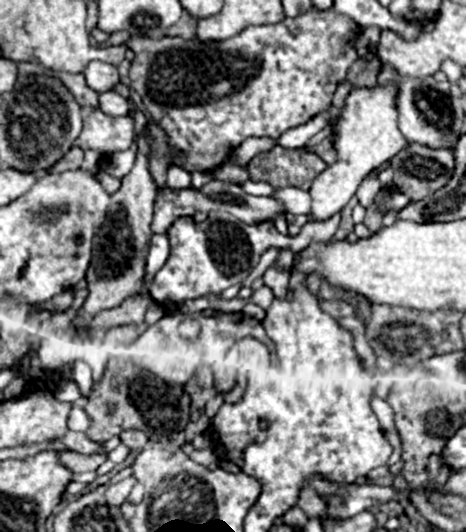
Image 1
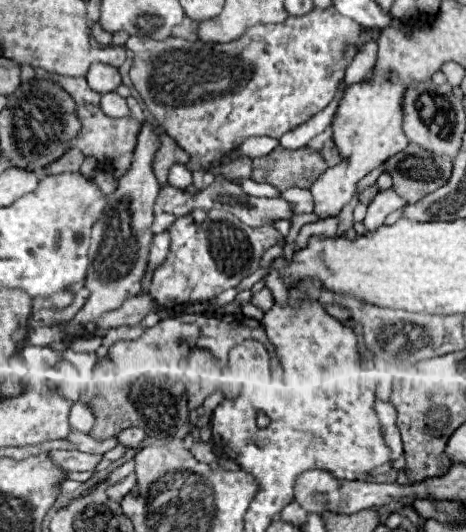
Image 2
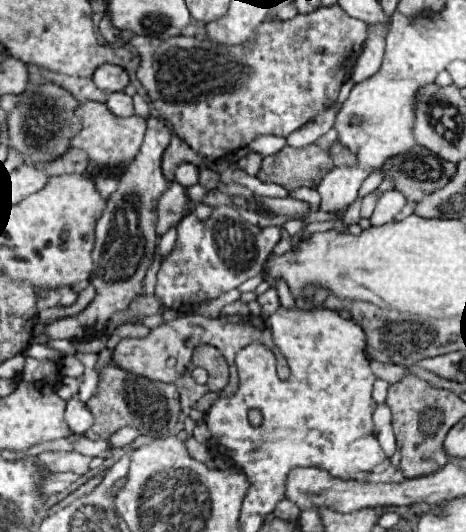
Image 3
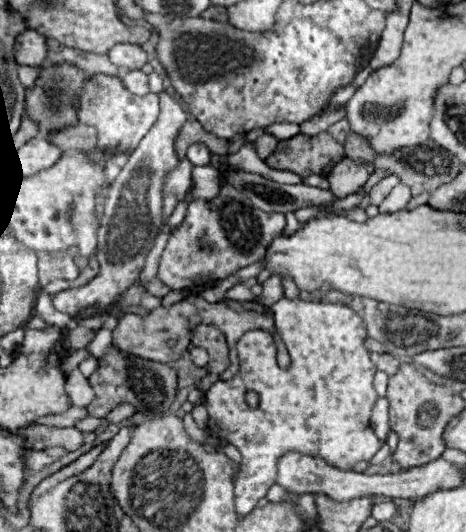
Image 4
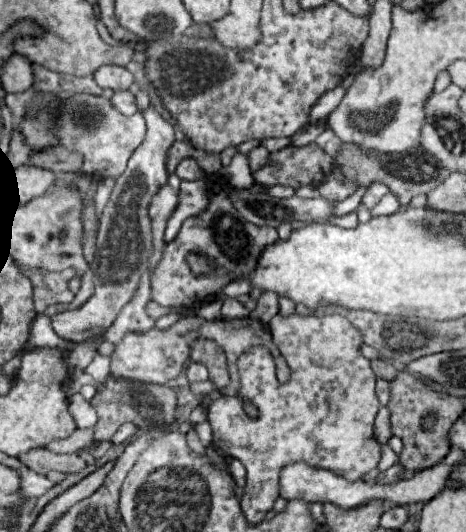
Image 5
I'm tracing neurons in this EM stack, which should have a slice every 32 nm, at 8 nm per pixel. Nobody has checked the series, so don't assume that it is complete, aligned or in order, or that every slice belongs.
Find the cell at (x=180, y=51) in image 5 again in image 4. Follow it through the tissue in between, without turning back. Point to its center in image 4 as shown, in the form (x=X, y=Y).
(x=234, y=81)

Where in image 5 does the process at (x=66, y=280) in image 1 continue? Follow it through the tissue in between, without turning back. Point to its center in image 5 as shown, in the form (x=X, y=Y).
(x=47, y=234)

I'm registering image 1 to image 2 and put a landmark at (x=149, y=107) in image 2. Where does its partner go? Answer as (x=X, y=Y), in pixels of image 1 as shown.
(x=148, y=106)

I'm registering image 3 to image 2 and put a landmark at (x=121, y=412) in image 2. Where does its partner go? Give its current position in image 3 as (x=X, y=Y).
(x=115, y=412)

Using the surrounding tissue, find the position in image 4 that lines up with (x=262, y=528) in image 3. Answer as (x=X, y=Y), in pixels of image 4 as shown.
(x=254, y=513)

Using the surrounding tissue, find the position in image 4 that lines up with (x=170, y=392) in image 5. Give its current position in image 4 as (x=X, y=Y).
(x=169, y=373)

